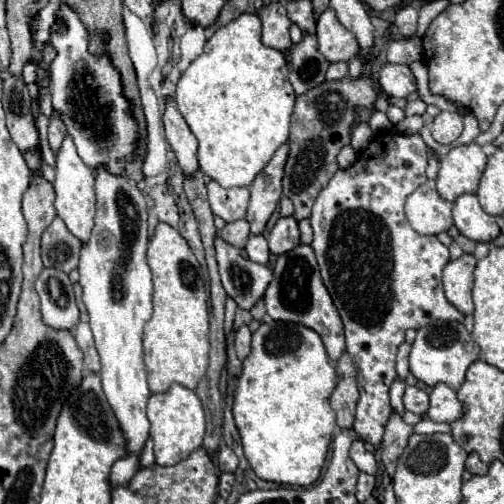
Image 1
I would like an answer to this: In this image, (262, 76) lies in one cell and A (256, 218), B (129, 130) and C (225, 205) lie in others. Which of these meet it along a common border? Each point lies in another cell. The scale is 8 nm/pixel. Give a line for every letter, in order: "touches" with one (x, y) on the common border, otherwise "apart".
A: touches (267, 163)
B: apart
C: touches (229, 187)

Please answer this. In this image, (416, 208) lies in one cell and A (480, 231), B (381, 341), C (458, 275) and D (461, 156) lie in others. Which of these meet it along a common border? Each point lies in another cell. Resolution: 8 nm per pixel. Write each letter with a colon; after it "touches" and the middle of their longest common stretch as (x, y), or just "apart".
A: touches (451, 214)
B: touches (406, 216)
C: apart
D: touches (440, 194)

